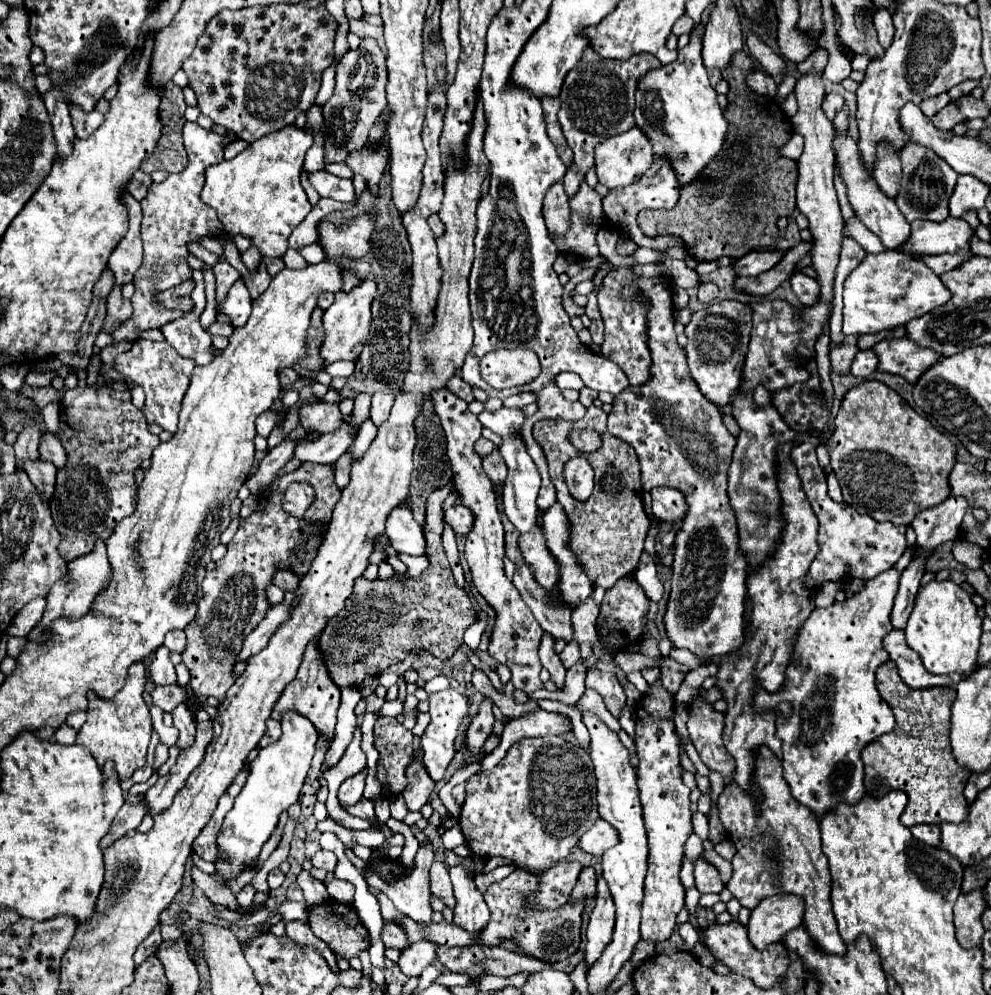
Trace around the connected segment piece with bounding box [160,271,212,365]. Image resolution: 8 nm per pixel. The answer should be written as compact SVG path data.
M194 271L192 279L196 281L196 287L192 291L194 309L192 313L186 313L184 317L166 323L160 327L164 339L182 355L188 359L194 359L198 365L208 365L212 361L212 337L200 327L200 315L206 307L204 297L204 275L200 271Z

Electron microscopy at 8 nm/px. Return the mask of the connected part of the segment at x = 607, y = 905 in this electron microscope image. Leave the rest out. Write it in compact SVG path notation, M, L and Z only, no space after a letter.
M600 877L598 879L598 893L596 893L596 907L590 915L590 925L588 925L588 931L586 931L586 937L588 937L586 955L584 955L586 969L590 969L602 957L604 949L612 941L614 911L616 911L616 907L614 907L612 895L608 893L608 885Z

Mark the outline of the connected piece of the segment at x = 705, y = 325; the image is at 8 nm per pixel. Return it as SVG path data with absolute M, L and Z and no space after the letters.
M720 301L702 311L696 311L692 313L690 323L686 325L684 333L688 337L688 343L684 351L690 375L696 381L700 393L720 409L730 403L732 393L740 385L742 365L750 341L750 327L752 327L750 309L740 301Z

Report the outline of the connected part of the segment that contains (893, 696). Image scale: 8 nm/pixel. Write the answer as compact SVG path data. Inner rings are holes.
M886 661L876 671L876 687L882 699L890 705L896 717L892 733L882 735L862 749L864 787L872 797L886 795L892 789L902 789L908 795L908 805L902 815L906 827L920 823L960 823L968 815L968 803L962 795L970 773L956 767L950 749L950 701L948 687L910 689L902 683L892 661Z

